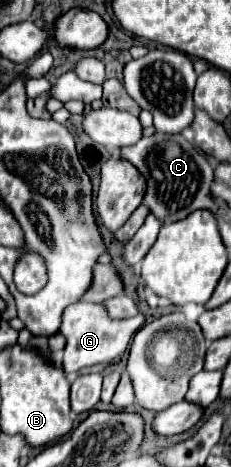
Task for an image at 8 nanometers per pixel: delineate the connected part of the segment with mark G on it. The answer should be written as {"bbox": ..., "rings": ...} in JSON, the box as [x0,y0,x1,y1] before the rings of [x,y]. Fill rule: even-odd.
{"bbox":[59,301,146,375],"rings":[[[79,301],[77,305],[69,305],[63,313],[63,323],[59,329],[59,333],[65,335],[65,339],[67,339],[65,357],[63,357],[63,371],[67,375],[73,375],[83,367],[109,363],[111,359],[115,359],[119,353],[123,353],[127,349],[131,337],[137,333],[137,329],[142,327],[145,321],[146,318],[141,313],[131,319],[111,319],[105,313],[103,303]]]}

